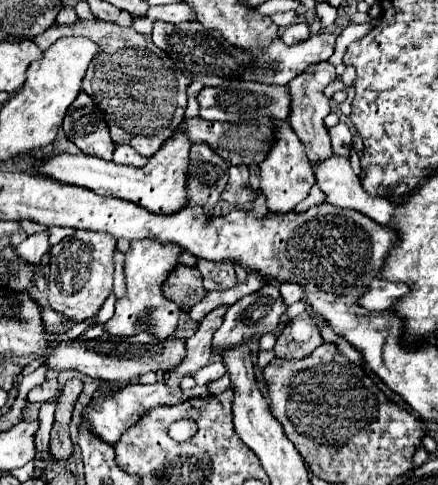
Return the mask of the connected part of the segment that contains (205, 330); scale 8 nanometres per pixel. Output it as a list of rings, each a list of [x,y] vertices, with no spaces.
[[[226,305],[224,307],[218,307],[214,309],[212,313],[208,313],[198,331],[186,341],[186,357],[184,361],[176,367],[176,371],[168,373],[166,379],[168,379],[168,385],[172,389],[180,389],[180,381],[188,375],[188,373],[194,373],[198,371],[200,367],[208,365],[210,361],[210,345],[212,345],[212,335],[214,331],[222,325],[222,319],[224,319],[224,313],[226,313]]]

